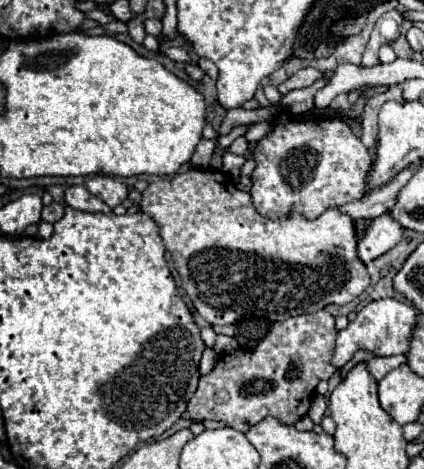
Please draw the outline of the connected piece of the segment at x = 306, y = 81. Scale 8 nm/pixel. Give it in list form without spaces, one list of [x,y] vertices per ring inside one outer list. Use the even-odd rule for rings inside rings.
[[[302,68],[298,70],[294,76],[290,76],[286,82],[282,82],[278,86],[280,94],[288,94],[290,90],[296,90],[296,88],[304,88],[304,86],[310,86],[314,80],[318,80],[322,76],[322,72],[318,72],[316,68]]]

